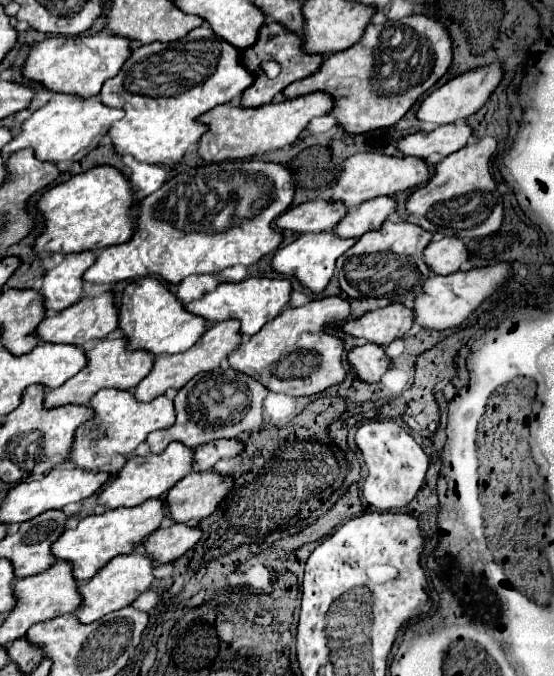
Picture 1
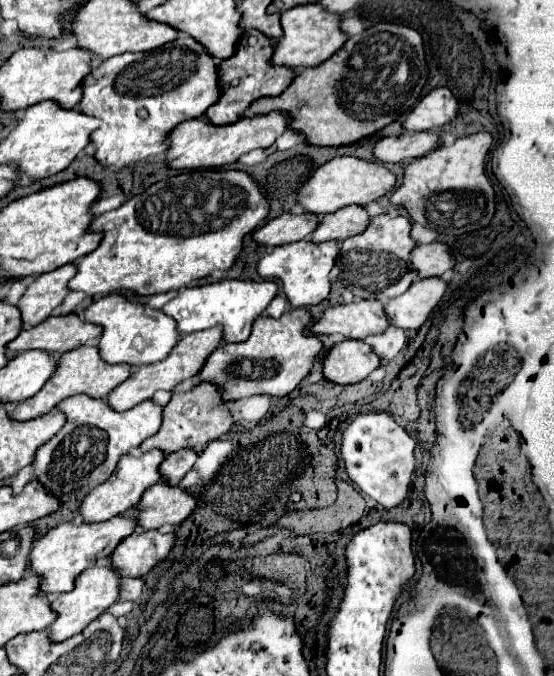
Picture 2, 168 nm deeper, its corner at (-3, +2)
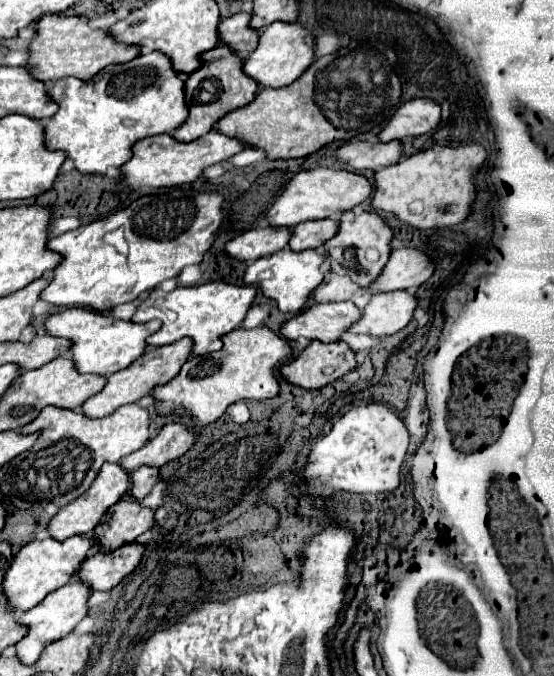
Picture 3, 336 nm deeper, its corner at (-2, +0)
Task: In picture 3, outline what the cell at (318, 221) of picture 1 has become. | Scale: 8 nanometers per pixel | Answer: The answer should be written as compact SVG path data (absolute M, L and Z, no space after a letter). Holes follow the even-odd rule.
M285 226L255 228L229 240L225 250L231 258L253 262L257 258L271 256L273 252L283 250L287 246L287 238L291 238L291 228Z

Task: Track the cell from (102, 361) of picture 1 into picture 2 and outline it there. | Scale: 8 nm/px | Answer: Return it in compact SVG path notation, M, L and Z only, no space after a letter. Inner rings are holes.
M96 346L74 348L74 350L70 350L70 352L66 352L66 354L62 354L58 358L54 374L50 376L48 384L44 384L40 388L40 392L36 392L32 398L16 404L16 408L10 410L10 418L12 420L38 418L38 416L46 414L48 410L52 410L60 400L64 400L68 396L74 396L74 394L86 394L86 396L92 396L92 398L104 398L112 388L116 388L122 380L126 380L130 376L130 370L132 368L128 368L128 364L116 364L116 366L104 364L104 360L100 360L100 354L96 352Z

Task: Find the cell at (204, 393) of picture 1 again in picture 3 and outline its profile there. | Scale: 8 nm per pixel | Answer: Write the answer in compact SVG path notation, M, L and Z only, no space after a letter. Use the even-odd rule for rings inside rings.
M169 422L143 448L125 456L121 460L121 466L129 472L137 470L143 464L163 466L163 464L169 464L169 462L181 458L195 442L197 442L195 430L191 430L183 422Z

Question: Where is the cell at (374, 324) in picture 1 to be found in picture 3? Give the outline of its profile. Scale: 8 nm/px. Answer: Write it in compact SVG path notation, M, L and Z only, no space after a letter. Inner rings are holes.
M327 302L315 304L301 312L299 316L285 322L281 328L283 338L287 340L323 340L339 342L341 334L349 330L361 316L361 310L353 302Z

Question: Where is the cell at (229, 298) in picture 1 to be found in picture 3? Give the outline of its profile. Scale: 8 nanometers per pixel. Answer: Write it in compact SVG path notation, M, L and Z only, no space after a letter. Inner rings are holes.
M209 282L203 286L191 286L191 288L175 288L171 292L163 290L151 290L149 296L141 302L133 322L149 322L149 320L161 320L163 326L159 332L155 332L151 338L147 338L149 346L165 346L181 340L183 336L193 338L193 354L205 356L215 350L223 348L223 336L235 328L241 326L245 320L245 314L249 306L253 304L257 296L255 286L233 286L227 282Z

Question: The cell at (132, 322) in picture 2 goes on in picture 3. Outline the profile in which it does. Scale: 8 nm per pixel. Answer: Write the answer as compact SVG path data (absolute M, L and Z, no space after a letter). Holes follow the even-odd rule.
M75 308L57 312L45 322L47 334L61 336L73 342L71 350L79 372L91 372L101 376L111 376L131 366L131 362L137 362L147 352L147 336L155 334L159 326L161 322L157 320L137 324L131 320L117 320L109 314L91 314L91 310L75 310Z

